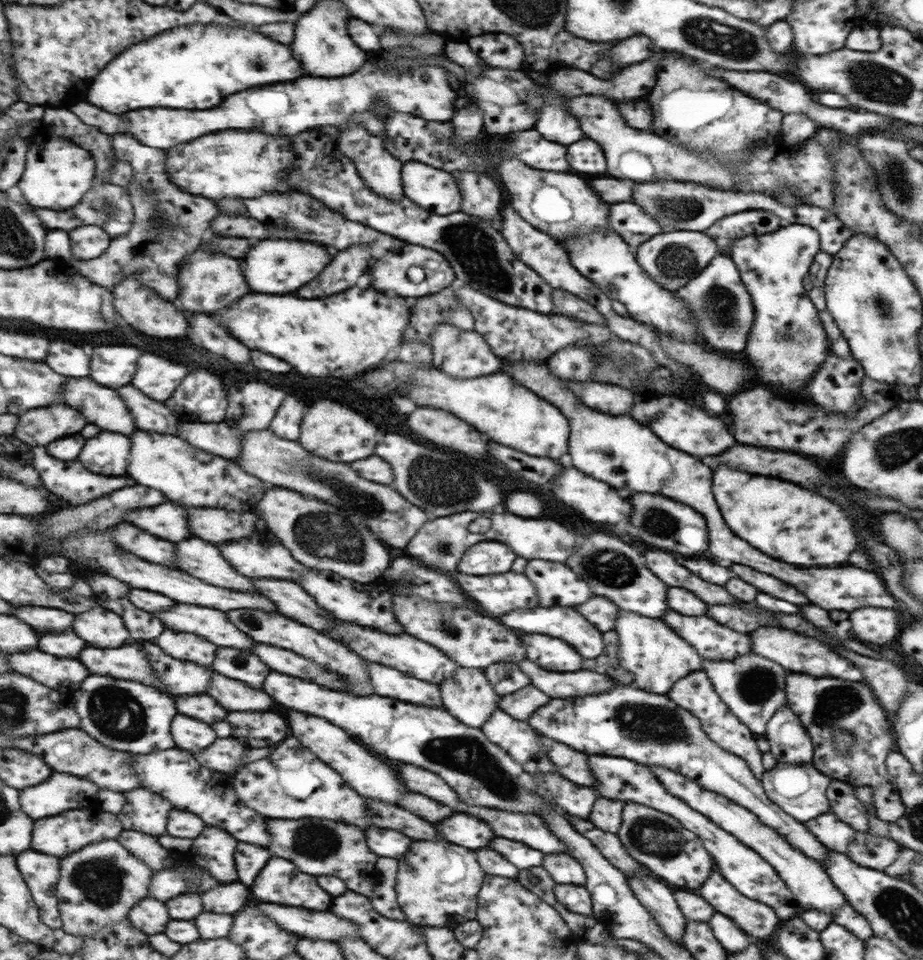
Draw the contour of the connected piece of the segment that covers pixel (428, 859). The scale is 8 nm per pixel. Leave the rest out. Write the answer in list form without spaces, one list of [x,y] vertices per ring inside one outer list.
[[[413,840],[410,853],[399,858],[398,899],[407,913],[406,921],[455,930],[463,922],[476,919],[479,890],[488,875],[479,866],[476,852],[450,842]]]

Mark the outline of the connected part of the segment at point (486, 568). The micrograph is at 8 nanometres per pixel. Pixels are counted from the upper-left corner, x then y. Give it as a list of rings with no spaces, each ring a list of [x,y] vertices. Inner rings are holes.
[[[480,542],[468,550],[468,558],[460,562],[462,574],[502,574],[508,572],[516,560],[515,551],[502,542]]]

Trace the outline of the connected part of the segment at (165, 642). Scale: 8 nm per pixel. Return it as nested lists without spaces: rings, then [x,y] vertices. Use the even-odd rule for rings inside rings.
[[[166,630],[158,642],[168,654],[184,660],[194,660],[204,666],[212,666],[218,652],[216,644],[196,634],[176,634],[172,630]]]

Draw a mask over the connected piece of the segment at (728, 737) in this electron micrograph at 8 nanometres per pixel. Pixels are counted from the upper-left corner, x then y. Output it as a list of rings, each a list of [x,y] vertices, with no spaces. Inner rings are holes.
[[[698,670],[687,674],[686,677],[676,681],[674,688],[666,695],[684,707],[684,710],[691,711],[692,715],[700,718],[708,736],[723,750],[730,751],[731,754],[746,760],[756,778],[760,780],[763,778],[763,774],[766,772],[766,768],[763,767],[764,753],[757,746],[754,732],[746,724],[740,722],[740,719],[736,718],[734,714],[731,714],[727,703],[720,698],[719,693],[715,690],[715,685],[707,671]]]

